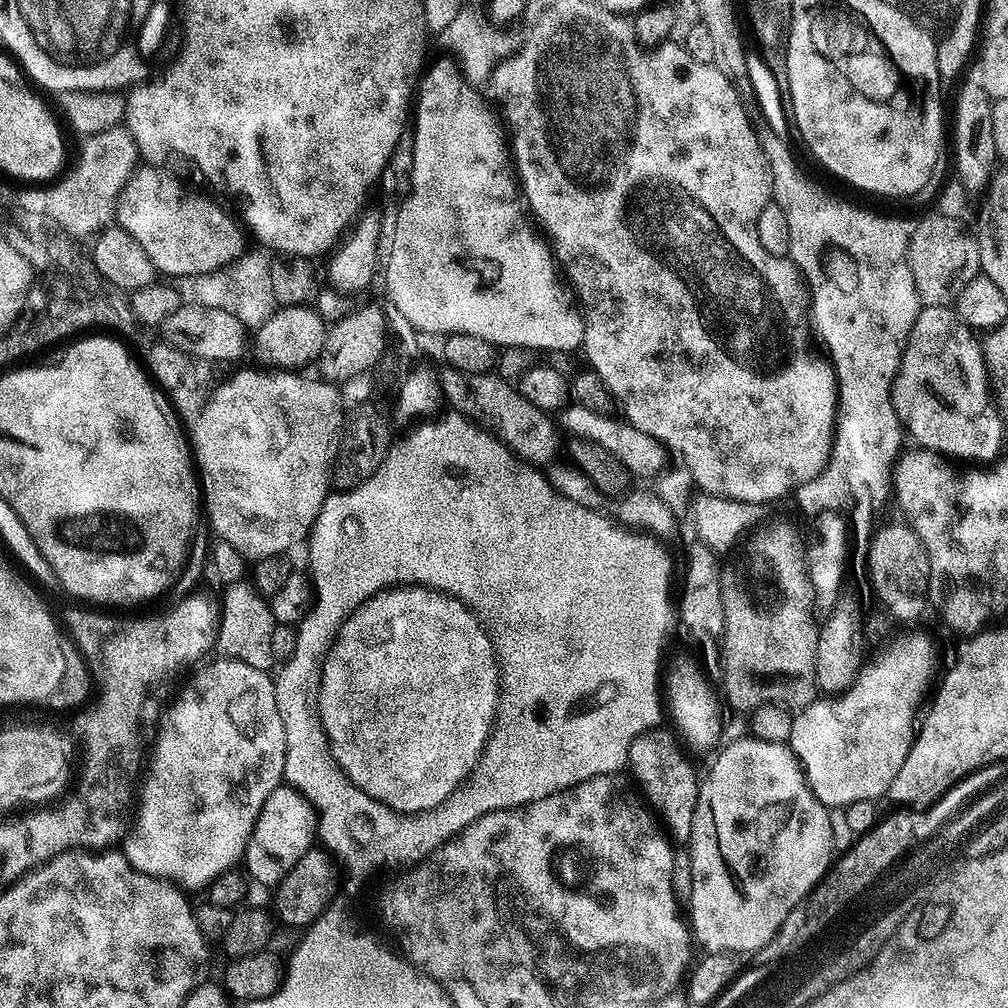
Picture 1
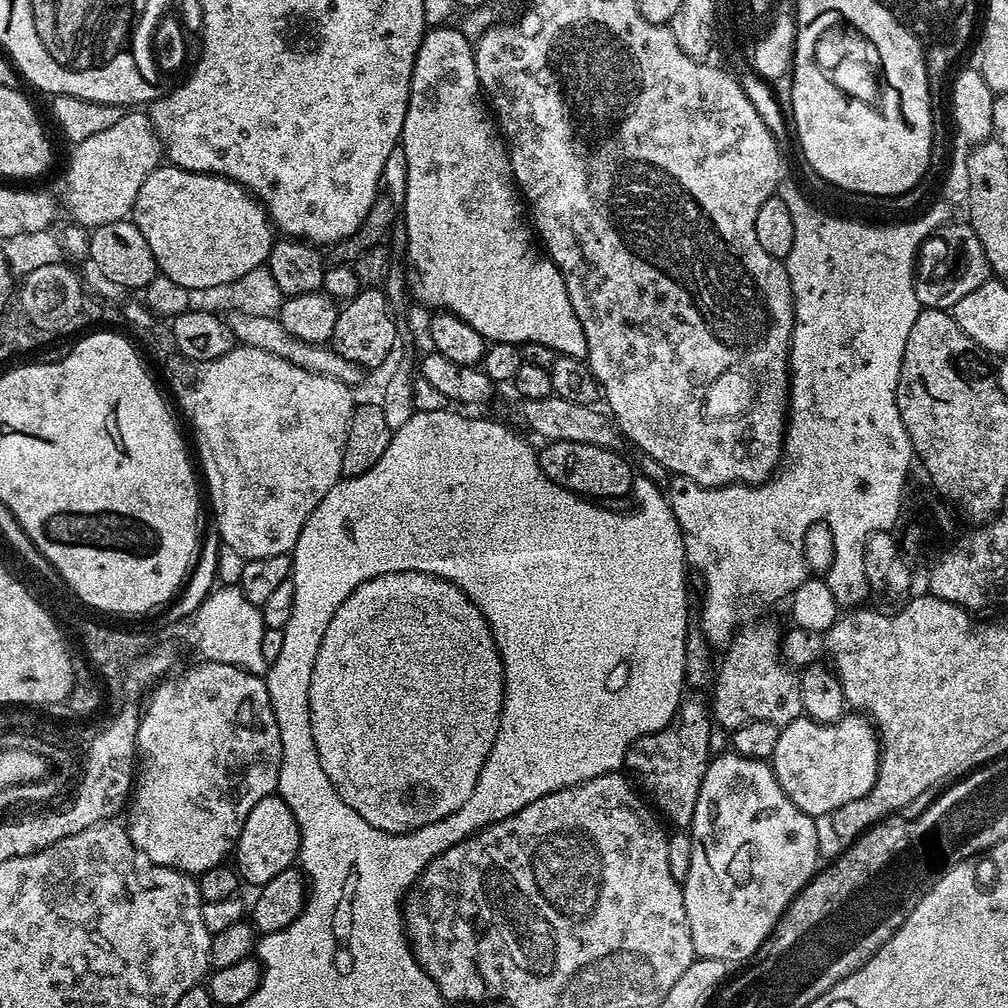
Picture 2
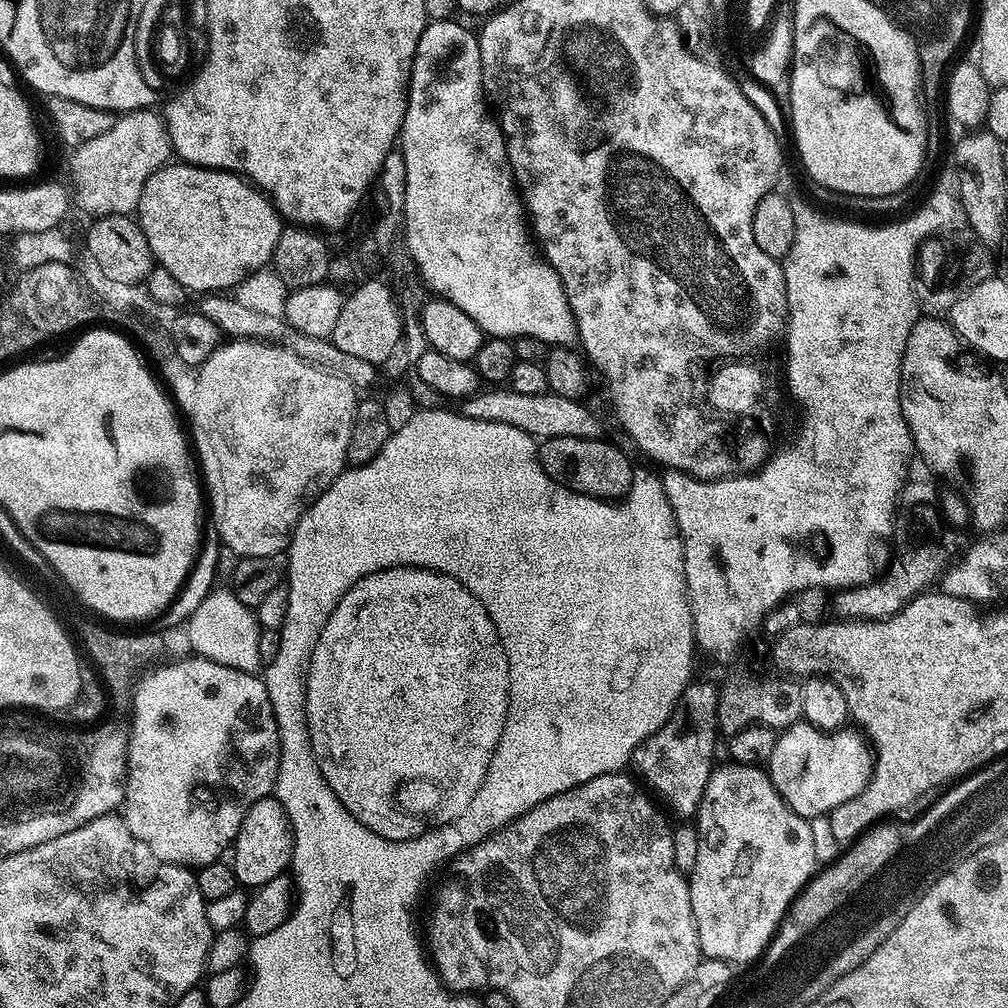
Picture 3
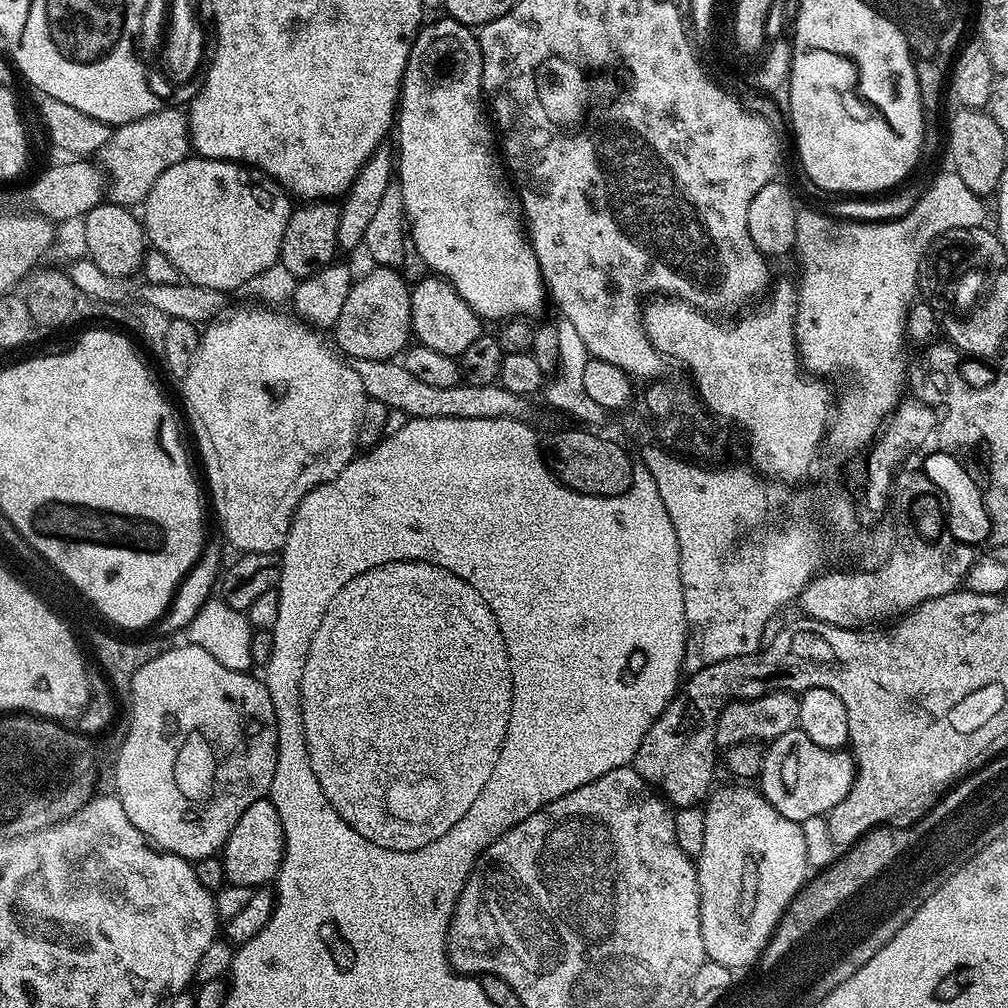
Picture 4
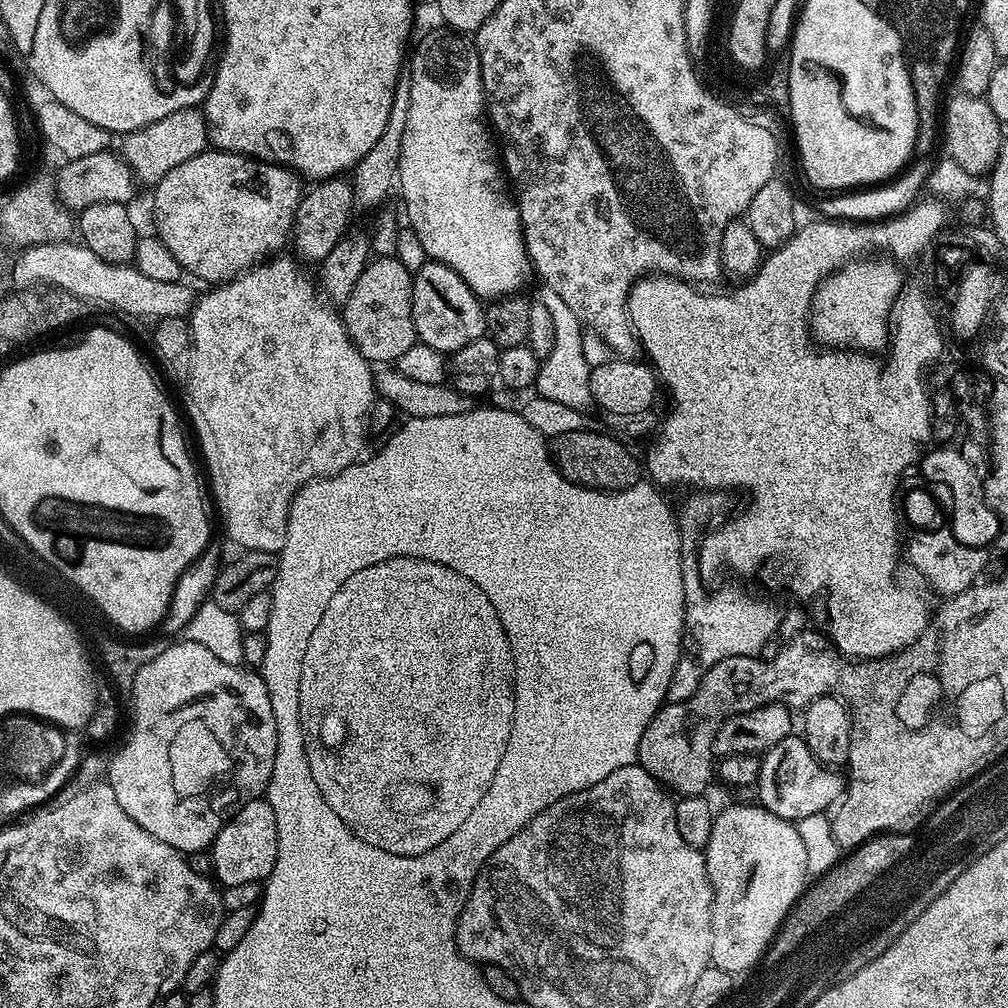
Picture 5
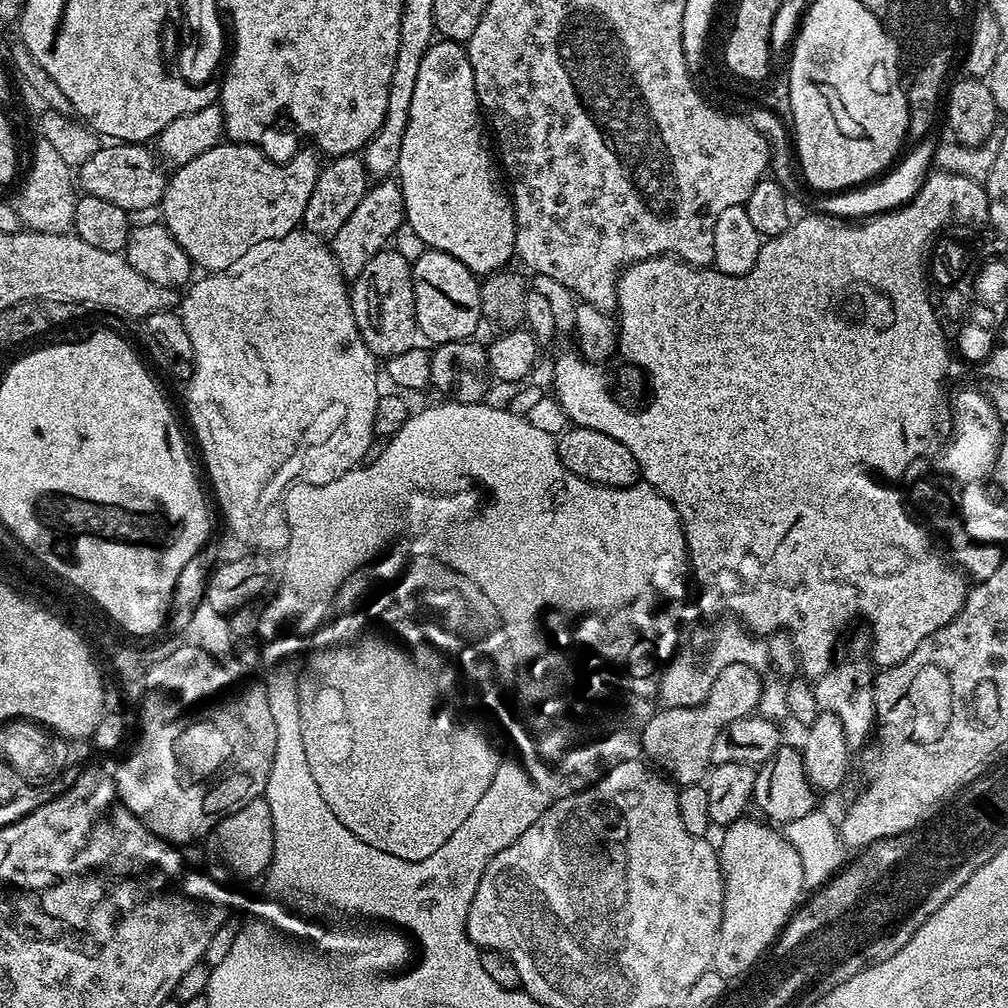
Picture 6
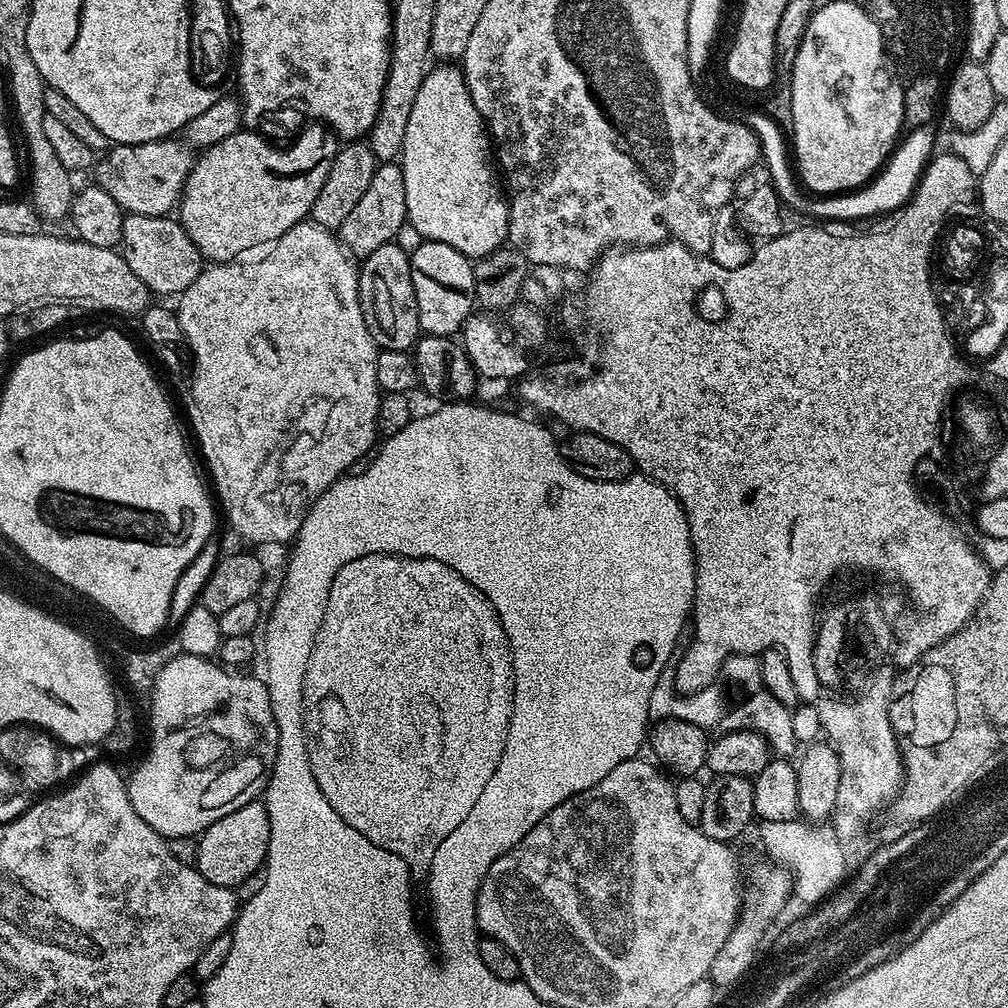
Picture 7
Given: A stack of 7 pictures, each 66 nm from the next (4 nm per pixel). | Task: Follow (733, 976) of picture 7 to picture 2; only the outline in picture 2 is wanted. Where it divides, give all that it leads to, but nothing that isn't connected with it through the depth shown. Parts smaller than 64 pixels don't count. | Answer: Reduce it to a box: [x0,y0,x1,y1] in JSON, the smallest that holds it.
[682,750,822,962]

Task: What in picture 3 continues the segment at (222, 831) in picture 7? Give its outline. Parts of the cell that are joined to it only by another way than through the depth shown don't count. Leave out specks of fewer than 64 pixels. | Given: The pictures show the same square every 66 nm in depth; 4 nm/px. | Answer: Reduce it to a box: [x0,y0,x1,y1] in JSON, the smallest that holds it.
[230,798,292,890]

